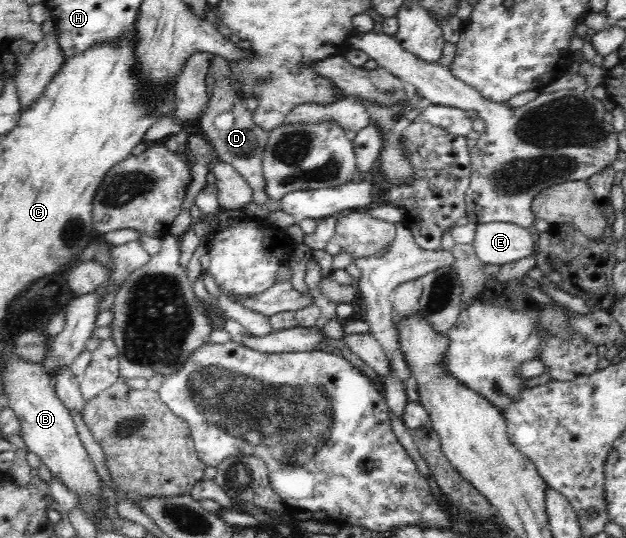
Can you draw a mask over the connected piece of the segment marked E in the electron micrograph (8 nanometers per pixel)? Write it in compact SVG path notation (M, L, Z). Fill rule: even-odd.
M489 222L477 225L473 245L482 263L503 266L534 254L536 236L511 222Z

